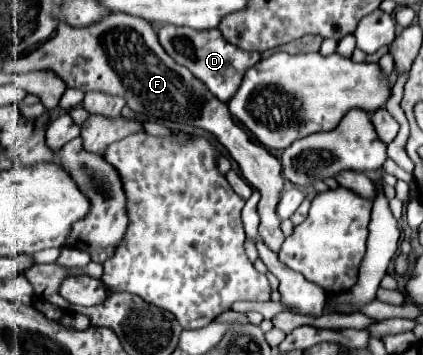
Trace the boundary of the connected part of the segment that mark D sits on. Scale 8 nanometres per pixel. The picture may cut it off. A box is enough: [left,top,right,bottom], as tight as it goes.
[158,25,260,103]

